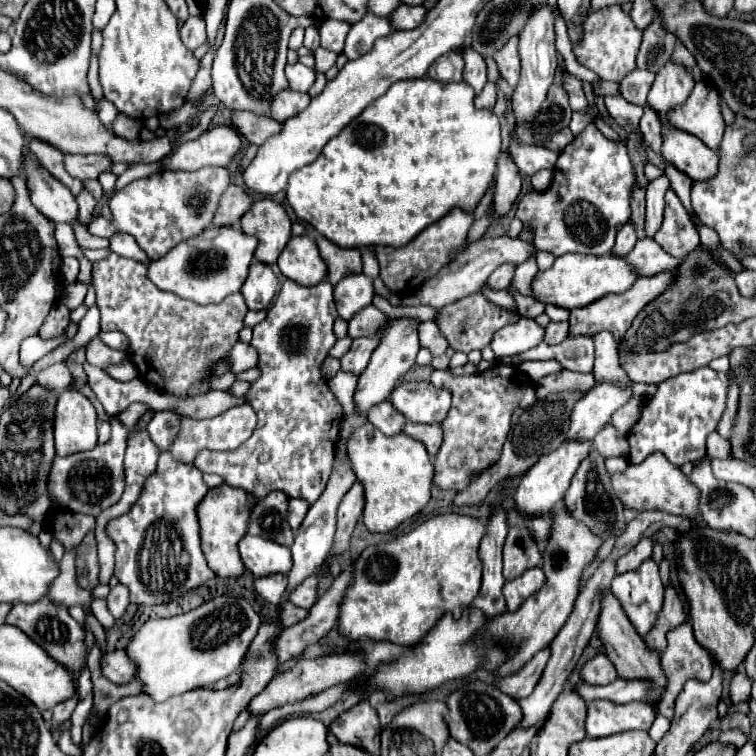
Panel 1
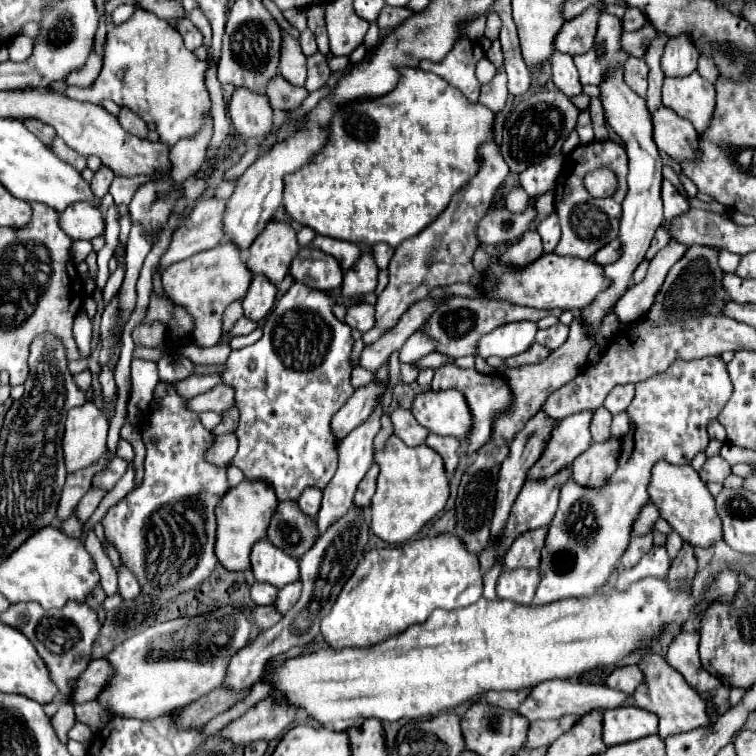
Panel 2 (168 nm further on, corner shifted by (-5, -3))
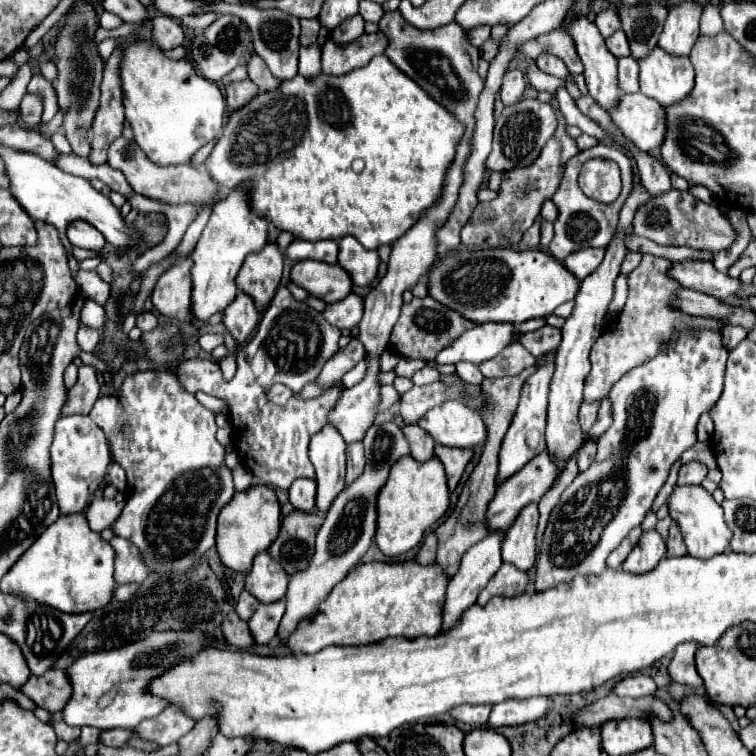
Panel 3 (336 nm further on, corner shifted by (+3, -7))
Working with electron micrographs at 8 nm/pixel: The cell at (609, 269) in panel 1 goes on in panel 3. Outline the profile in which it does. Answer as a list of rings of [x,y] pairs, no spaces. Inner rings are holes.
[[[460,249],[448,257],[444,257],[436,267],[432,267],[428,275],[428,283],[422,279],[412,287],[414,297],[434,297],[438,303],[458,311],[470,321],[486,323],[486,321],[514,321],[522,323],[534,317],[548,317],[558,305],[572,301],[578,293],[578,279],[572,275],[560,261],[556,261],[552,255],[538,251],[538,249],[526,249],[526,251],[514,251],[514,249]]]

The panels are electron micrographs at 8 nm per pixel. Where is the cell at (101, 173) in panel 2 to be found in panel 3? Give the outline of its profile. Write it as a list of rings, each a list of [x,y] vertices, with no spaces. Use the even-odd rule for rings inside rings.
[[[114,49],[110,61],[104,69],[104,79],[100,85],[102,97],[96,117],[92,121],[92,139],[90,139],[90,163],[106,163],[106,149],[108,143],[118,139],[124,129],[124,105],[122,105],[122,91],[118,79],[118,65],[120,65],[120,49]]]

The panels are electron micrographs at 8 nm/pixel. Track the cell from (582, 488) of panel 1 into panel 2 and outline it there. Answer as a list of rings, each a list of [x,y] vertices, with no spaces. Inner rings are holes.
[[[608,439],[604,443],[592,443],[572,463],[572,479],[586,487],[600,487],[616,471],[616,459],[620,455],[620,441]]]

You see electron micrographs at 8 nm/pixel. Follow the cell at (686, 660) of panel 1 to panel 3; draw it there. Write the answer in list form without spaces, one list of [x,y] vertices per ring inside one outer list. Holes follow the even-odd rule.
[[[682,643],[676,647],[674,657],[668,665],[668,675],[672,677],[672,681],[692,687],[692,689],[702,689],[702,679],[696,673],[694,667],[694,651],[698,649],[696,643]]]

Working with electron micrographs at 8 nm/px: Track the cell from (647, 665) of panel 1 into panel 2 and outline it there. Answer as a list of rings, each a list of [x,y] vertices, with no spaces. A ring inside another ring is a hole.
[[[642,655],[642,661],[638,665],[640,665],[640,669],[644,669],[646,677],[644,677],[644,683],[634,693],[634,703],[638,707],[658,715],[658,721],[660,721],[658,737],[662,741],[666,741],[670,735],[686,733],[692,729],[706,729],[712,725],[710,715],[708,715],[708,707],[706,707],[702,695],[692,691],[692,687],[688,687],[688,683],[684,683],[684,679],[666,663],[664,657]]]

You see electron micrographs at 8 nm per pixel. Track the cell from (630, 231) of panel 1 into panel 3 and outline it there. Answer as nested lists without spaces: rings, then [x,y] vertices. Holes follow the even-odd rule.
[[[586,249],[586,251],[576,251],[574,255],[568,255],[564,259],[564,267],[572,271],[578,281],[588,277],[604,259],[604,249]]]

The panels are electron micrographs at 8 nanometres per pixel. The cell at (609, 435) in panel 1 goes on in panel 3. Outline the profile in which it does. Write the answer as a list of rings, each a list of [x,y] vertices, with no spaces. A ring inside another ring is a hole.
[[[582,403],[582,407],[580,407],[582,433],[588,433],[592,423],[596,421],[596,415],[598,415],[598,403]]]

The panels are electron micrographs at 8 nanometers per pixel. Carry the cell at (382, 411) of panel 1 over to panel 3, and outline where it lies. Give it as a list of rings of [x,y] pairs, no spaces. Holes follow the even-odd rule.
[[[402,425],[404,437],[410,443],[410,455],[416,461],[426,461],[434,455],[434,439],[418,425]]]

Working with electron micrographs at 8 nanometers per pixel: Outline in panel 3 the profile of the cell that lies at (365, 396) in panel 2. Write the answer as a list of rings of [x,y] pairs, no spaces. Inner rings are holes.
[[[324,425],[310,439],[310,461],[316,469],[316,509],[326,513],[338,493],[344,489],[344,473],[346,473],[346,443],[338,441],[340,433],[332,425]]]

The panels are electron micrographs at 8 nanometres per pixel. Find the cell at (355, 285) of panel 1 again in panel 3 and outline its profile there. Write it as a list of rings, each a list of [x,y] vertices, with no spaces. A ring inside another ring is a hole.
[[[344,237],[340,241],[338,265],[350,273],[352,283],[358,287],[368,287],[376,279],[376,271],[380,265],[378,253],[364,249],[356,239]]]

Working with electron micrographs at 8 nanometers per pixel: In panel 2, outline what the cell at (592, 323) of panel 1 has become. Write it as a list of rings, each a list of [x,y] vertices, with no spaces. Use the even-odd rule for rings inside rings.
[[[612,311],[606,315],[604,325],[602,325],[600,333],[594,339],[590,339],[586,335],[586,331],[582,329],[580,321],[574,319],[574,323],[570,325],[570,337],[568,337],[568,341],[558,349],[552,351],[543,362],[508,368],[501,373],[504,381],[508,383],[510,391],[512,391],[512,403],[510,403],[510,407],[506,411],[502,411],[500,415],[496,415],[494,427],[492,427],[492,435],[490,435],[488,443],[484,443],[476,451],[474,463],[468,467],[468,471],[462,477],[462,483],[458,487],[458,501],[456,501],[456,507],[454,507],[454,511],[456,511],[456,535],[460,537],[460,541],[466,545],[466,549],[470,553],[476,553],[478,555],[488,545],[488,539],[490,539],[490,523],[492,523],[494,501],[496,501],[498,471],[500,471],[502,461],[508,457],[508,447],[512,443],[512,435],[516,435],[516,431],[520,431],[520,427],[524,427],[524,423],[544,405],[546,397],[552,393],[552,391],[532,391],[532,389],[554,387],[554,385],[562,387],[564,383],[568,383],[570,379],[574,379],[586,367],[588,351],[596,343],[606,343],[610,339],[610,335],[614,335],[616,329],[618,329],[618,323],[616,323],[616,315],[612,315]]]

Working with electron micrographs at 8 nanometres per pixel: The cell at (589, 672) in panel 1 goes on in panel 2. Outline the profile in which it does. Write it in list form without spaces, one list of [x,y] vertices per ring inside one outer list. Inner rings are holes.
[[[616,667],[608,677],[606,677],[606,685],[632,695],[636,691],[636,687],[644,681],[644,673],[640,671],[640,667]]]

